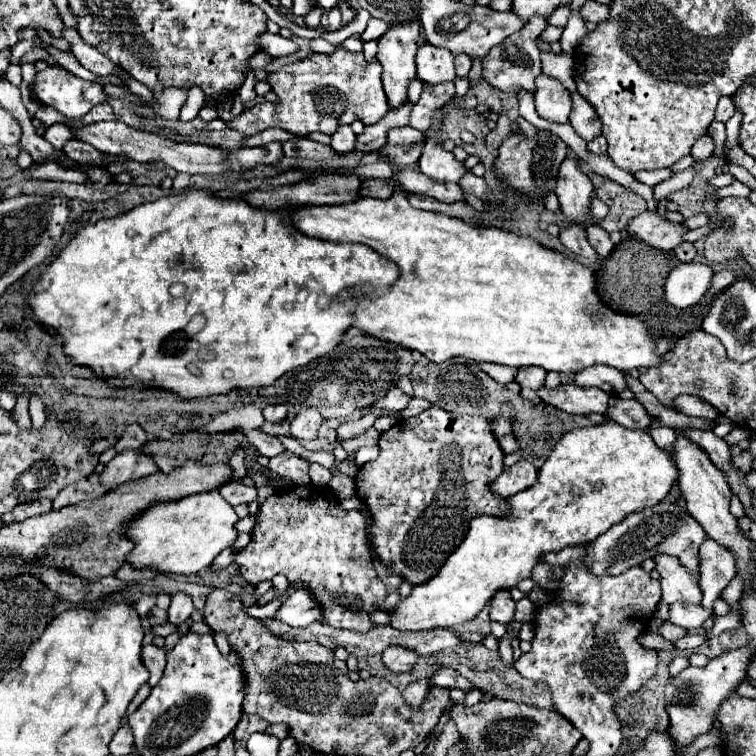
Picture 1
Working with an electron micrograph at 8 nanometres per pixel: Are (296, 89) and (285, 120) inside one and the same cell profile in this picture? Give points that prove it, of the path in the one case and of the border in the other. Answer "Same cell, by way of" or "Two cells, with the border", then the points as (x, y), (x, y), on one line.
Same cell, by way of (287, 102)

